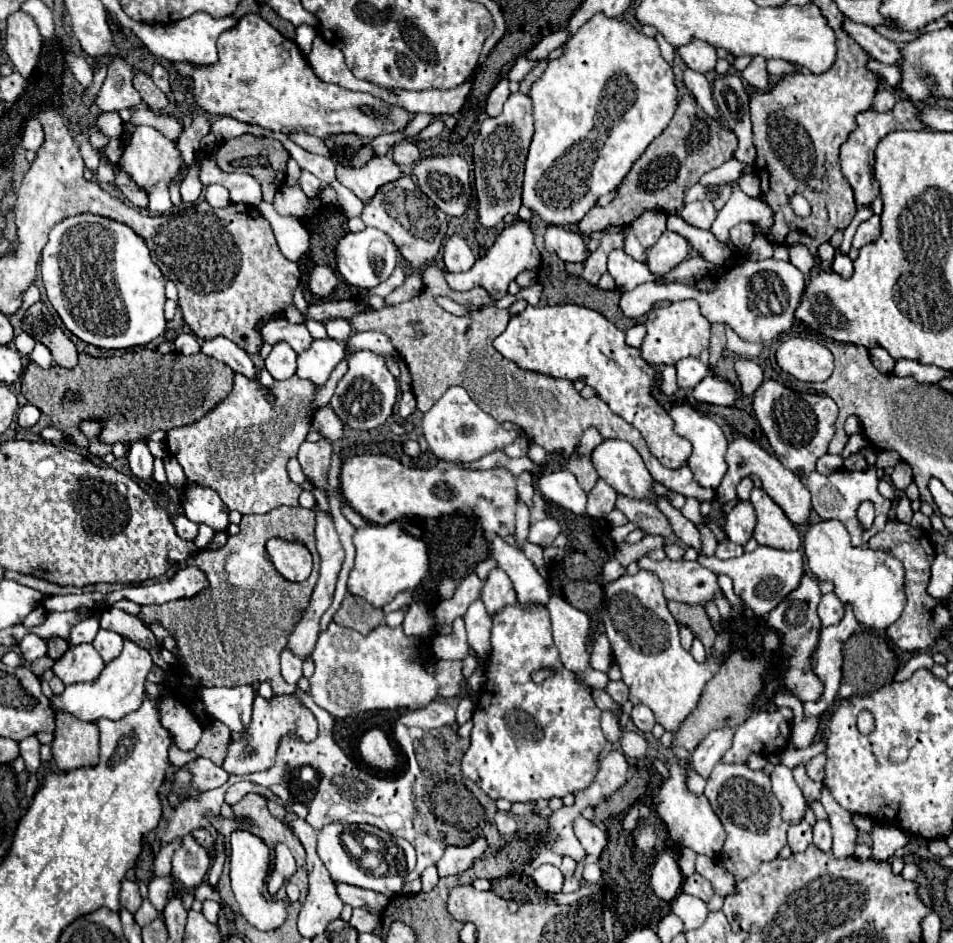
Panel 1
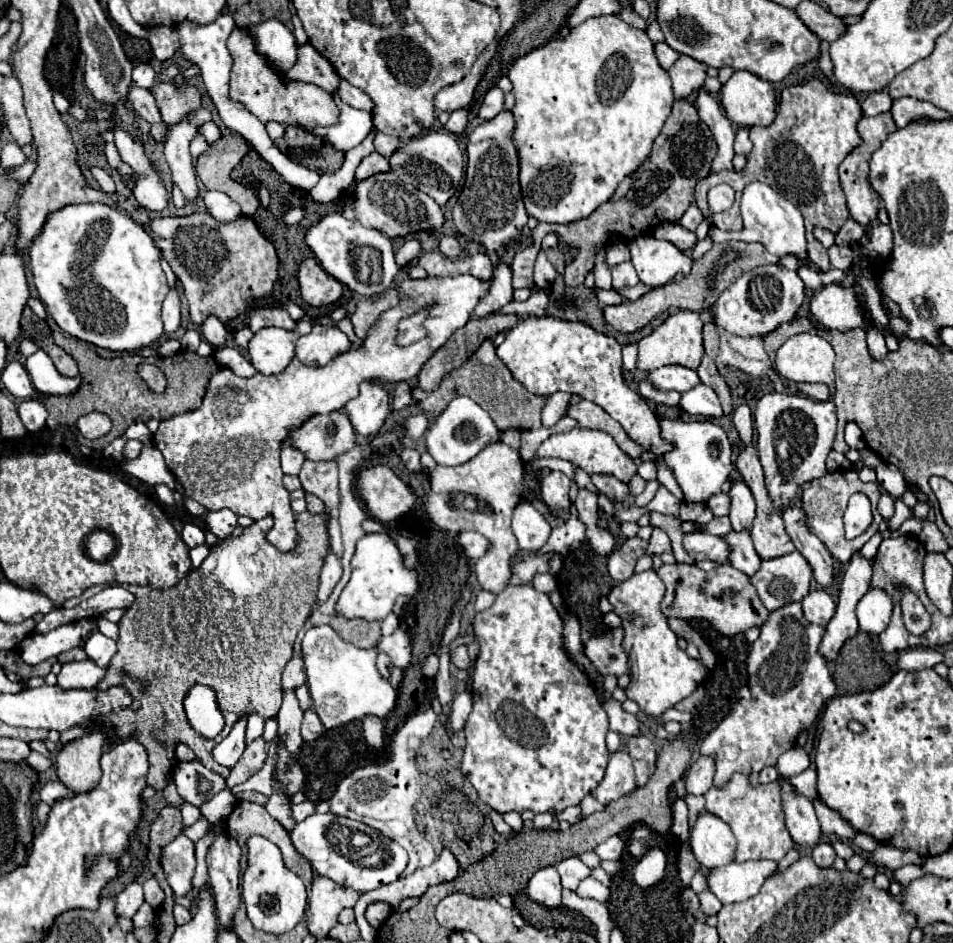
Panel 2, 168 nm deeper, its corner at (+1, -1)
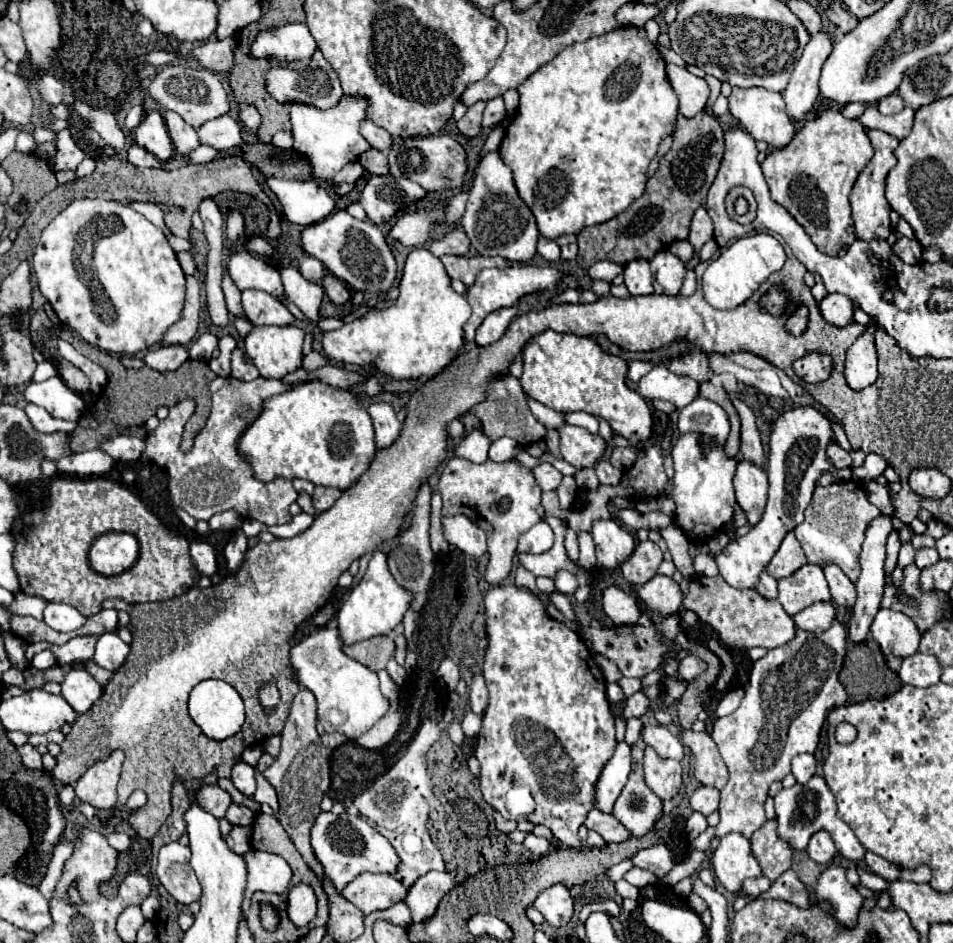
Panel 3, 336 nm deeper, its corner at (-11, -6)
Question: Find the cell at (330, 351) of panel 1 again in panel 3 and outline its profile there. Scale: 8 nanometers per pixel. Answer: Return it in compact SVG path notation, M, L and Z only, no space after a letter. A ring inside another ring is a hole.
M414 248L406 258L406 266L400 282L400 296L396 304L382 312L370 312L366 318L356 318L354 322L344 324L340 330L324 332L322 348L324 354L332 360L340 360L356 366L376 364L378 372L388 374L392 378L430 378L442 372L464 346L462 326L468 318L470 318L470 306L462 294L456 294L450 288L450 278L440 258L432 256L426 248Z

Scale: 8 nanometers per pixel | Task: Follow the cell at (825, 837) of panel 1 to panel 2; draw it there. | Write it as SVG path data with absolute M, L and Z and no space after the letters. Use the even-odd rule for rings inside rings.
M820 841L820 843L812 849L812 859L814 859L814 863L816 863L818 867L832 867L832 863L834 863L834 859L836 859L836 853L834 853L834 849L832 849L830 843Z

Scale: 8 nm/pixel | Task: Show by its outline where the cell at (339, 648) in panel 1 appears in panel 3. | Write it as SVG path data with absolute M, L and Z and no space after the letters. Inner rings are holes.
M322 628L294 644L290 662L296 668L296 680L316 696L318 720L328 734L340 732L348 738L360 738L386 714L388 700L380 692L378 674L344 654L336 628Z

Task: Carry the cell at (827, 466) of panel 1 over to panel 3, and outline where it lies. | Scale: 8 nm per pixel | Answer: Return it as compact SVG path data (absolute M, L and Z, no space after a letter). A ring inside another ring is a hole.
M832 444L826 454L836 468L850 468L852 466L852 456L848 452L844 452L838 444Z

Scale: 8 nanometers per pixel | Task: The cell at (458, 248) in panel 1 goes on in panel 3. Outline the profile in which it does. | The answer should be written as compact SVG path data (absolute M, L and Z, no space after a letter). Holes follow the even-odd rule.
M458 228L450 230L444 238L440 238L440 240L430 244L430 252L438 257L444 256L444 254L464 256L468 250L470 250L470 240L468 240L466 232L462 232Z

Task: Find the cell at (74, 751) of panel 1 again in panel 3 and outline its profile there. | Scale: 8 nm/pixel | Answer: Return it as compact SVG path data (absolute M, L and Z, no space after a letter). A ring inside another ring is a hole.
M114 750L106 760L92 764L74 784L76 798L100 810L114 808L116 784L118 784L122 762L124 762L124 752Z

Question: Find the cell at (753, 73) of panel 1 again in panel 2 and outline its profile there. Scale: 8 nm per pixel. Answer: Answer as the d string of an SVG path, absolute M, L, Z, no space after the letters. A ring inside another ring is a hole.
M736 71L720 89L724 113L738 127L768 127L776 119L776 91L748 71Z

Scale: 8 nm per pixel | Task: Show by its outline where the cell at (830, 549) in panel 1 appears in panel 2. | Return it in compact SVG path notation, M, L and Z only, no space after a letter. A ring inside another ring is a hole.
M870 589L856 607L856 617L860 623L860 629L878 635L888 627L892 615L892 599L882 589Z

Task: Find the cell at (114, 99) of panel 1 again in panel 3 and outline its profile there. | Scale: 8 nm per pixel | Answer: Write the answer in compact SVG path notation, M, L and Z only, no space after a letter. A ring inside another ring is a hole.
M166 110L164 112L164 122L168 126L168 134L172 136L172 142L174 142L174 148L176 148L178 154L188 154L188 152L192 152L200 146L196 130L192 126L188 126L180 118L180 114L176 114L172 110Z

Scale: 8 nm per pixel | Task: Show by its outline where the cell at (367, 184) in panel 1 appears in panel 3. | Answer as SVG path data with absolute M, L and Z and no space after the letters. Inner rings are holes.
M366 150L362 156L360 156L360 164L364 166L366 172L374 174L374 176L386 176L388 174L388 158L380 152L380 150Z

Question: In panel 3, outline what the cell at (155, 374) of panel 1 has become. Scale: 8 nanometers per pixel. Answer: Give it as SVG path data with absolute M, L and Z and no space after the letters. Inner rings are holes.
M64 328L62 330L62 338L66 342L70 342L80 354L84 354L86 358L90 358L92 362L100 364L106 372L108 372L108 386L104 388L100 400L92 406L90 414L94 416L94 420L98 422L98 428L84 428L78 426L72 434L70 434L70 450L72 452L84 452L84 450L92 450L98 448L100 442L104 442L106 438L114 438L120 434L126 434L118 428L128 428L128 426L144 426L144 422L156 414L156 410L160 406L172 408L176 406L176 402L182 402L184 398L192 398L196 402L196 414L192 414L192 418L188 420L186 428L184 428L184 440L182 440L182 448L186 450L192 444L194 434L206 424L206 416L210 414L212 408L212 400L210 400L210 390L208 384L216 378L216 374L210 370L210 366L206 362L200 360L186 360L178 370L174 372L158 372L152 370L148 366L134 370L134 368L126 368L118 358L110 356L104 350L98 350L96 346L84 342L78 334L74 334L72 330Z

